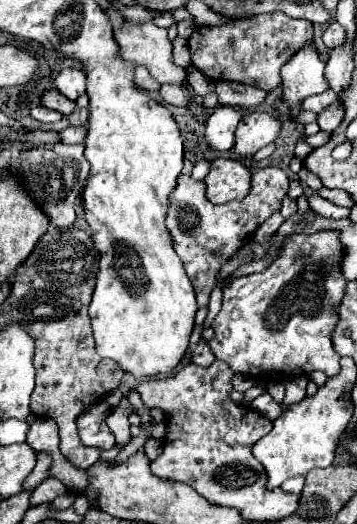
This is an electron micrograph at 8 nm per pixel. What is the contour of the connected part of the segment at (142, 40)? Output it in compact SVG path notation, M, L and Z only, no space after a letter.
M127 22L121 30L115 32L115 42L119 44L119 56L123 60L129 60L129 62L145 66L159 84L187 86L187 72L185 72L185 68L175 66L173 56L171 56L171 42L167 38L167 30L165 28L157 28L153 22L147 22L143 26L133 26L133 24Z

